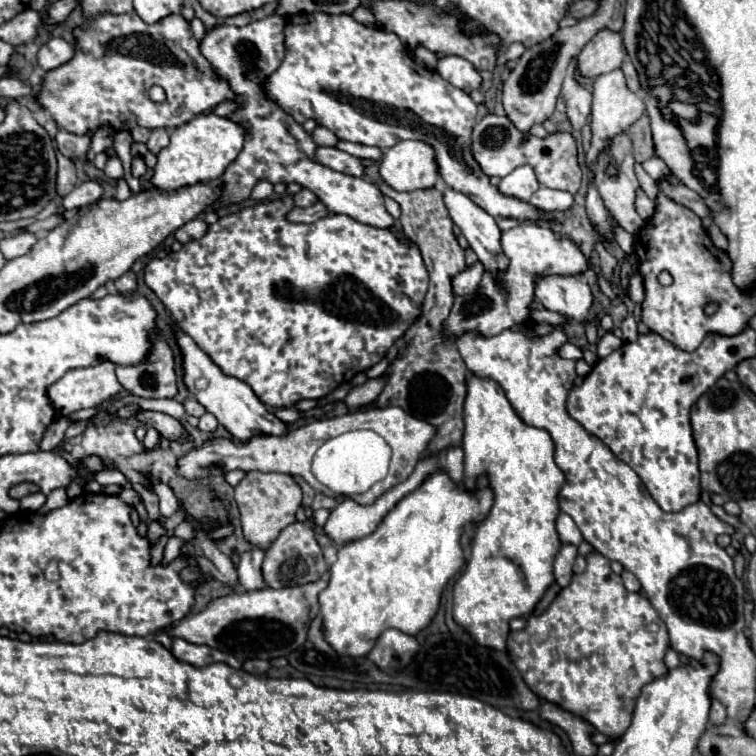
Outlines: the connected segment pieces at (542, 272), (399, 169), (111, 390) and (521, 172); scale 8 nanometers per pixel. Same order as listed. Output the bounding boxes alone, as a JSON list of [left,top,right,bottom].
[[445,224,589,336],[381,140,439,192],[49,360,123,414],[499,164,539,200]]

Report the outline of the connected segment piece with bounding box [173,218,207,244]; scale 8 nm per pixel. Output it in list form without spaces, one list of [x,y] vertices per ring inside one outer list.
[[[195,218],[195,220],[187,222],[185,226],[181,226],[173,236],[175,236],[177,242],[185,244],[185,242],[189,242],[189,240],[201,238],[201,234],[205,234],[205,230],[207,230],[207,224],[203,222],[203,218]]]

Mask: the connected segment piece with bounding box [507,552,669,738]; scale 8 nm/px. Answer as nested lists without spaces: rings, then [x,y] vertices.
[[[597,552],[587,554],[585,572],[573,574],[571,584],[555,596],[547,610],[541,614],[527,614],[525,628],[511,632],[507,638],[509,656],[539,698],[553,702],[563,710],[575,710],[577,716],[585,718],[601,734],[611,738],[621,738],[629,728],[641,688],[653,678],[667,674],[667,666],[663,664],[667,646],[667,626],[657,610],[641,594],[629,594],[621,576],[611,570],[609,560]]]

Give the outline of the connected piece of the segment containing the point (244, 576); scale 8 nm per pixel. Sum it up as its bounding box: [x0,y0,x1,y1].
[237,548,265,590]

